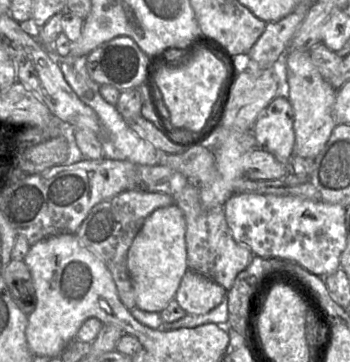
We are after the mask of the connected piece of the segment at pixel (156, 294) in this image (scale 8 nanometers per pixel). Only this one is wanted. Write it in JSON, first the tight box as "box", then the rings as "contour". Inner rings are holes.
{"box":[127,203,188,313],"contour":[[[175,203],[157,208],[144,220],[127,254],[127,268],[139,309],[160,313],[174,299],[188,270],[185,234],[186,221]]]}

